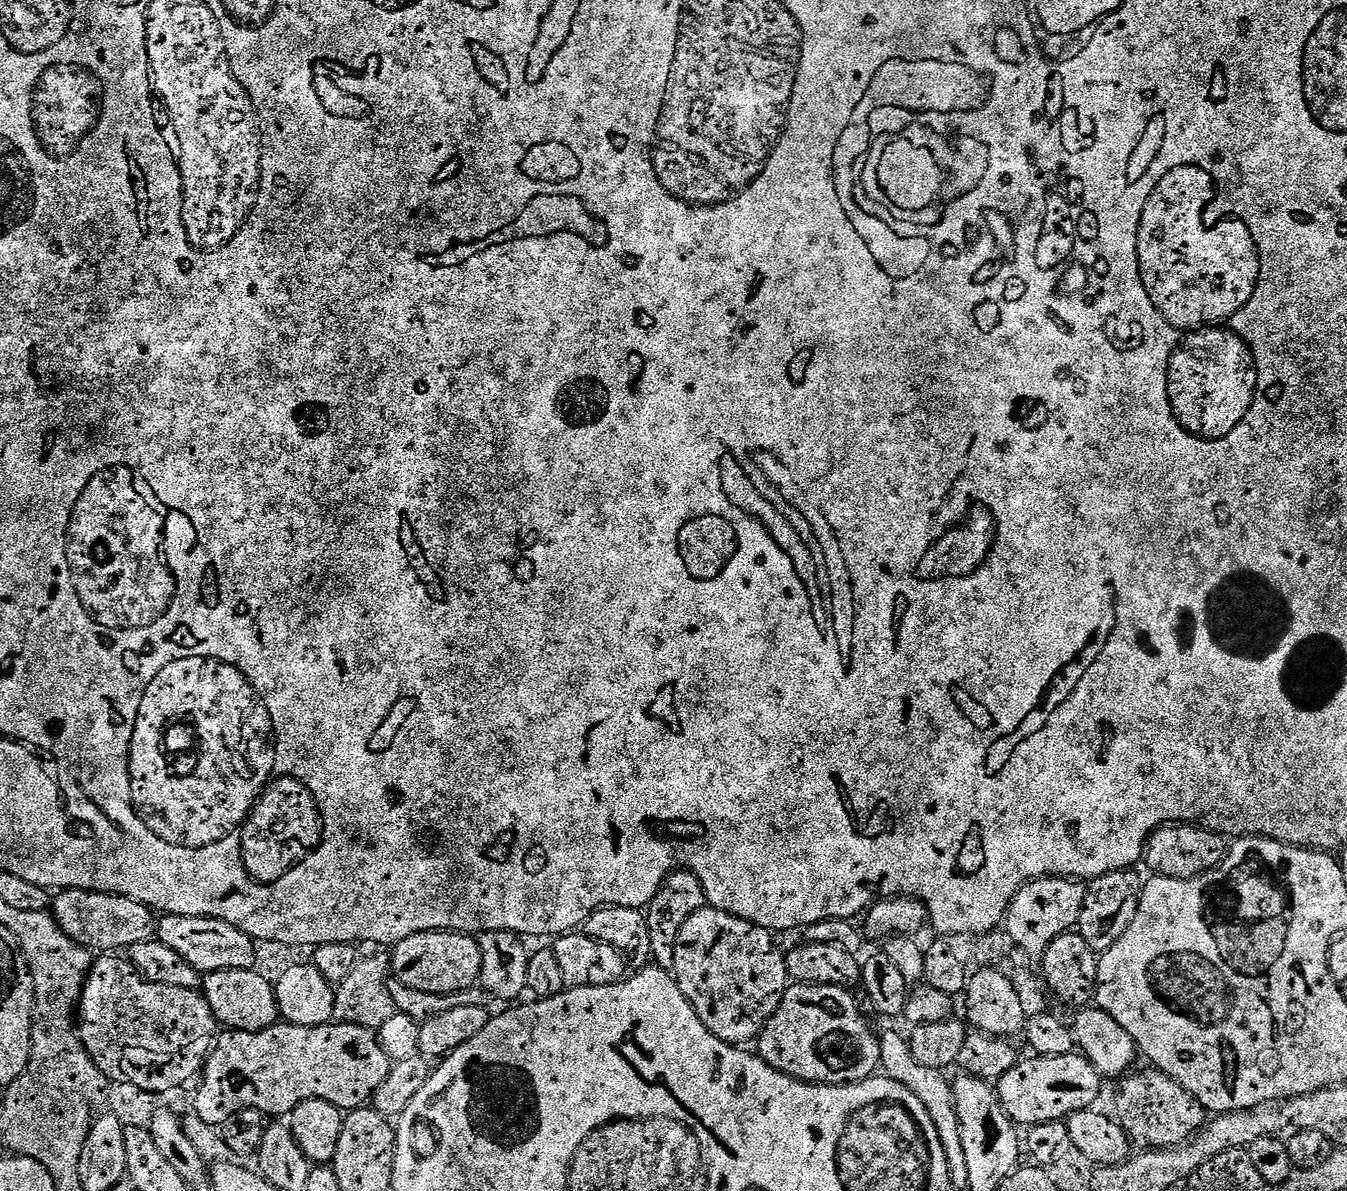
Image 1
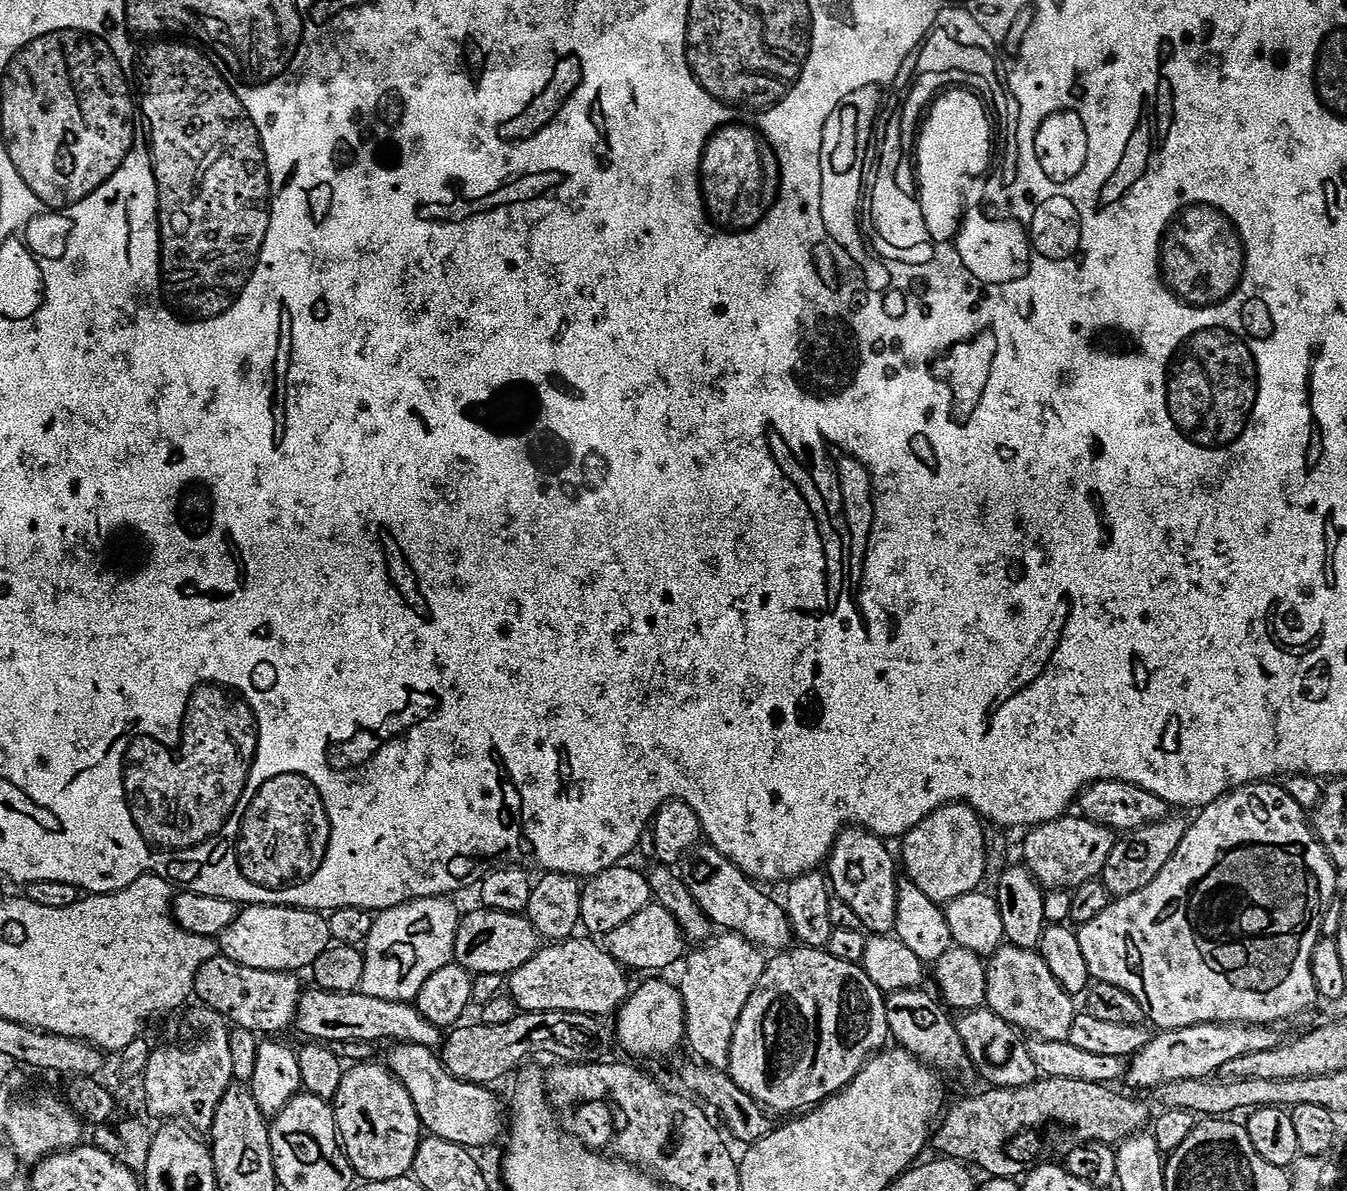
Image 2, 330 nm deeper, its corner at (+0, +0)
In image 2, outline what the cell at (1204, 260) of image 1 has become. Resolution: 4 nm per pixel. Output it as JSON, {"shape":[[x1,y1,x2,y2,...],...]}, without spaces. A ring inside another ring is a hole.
{"shape":[[1193,206,1164,233,1164,242,1160,245,1162,275,1168,287,1185,301,1196,306,1219,304,1240,287,1240,277,1244,275,1244,250,1242,237,1227,216,1207,206]]}

